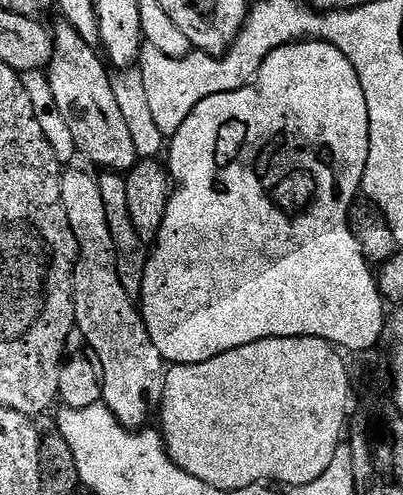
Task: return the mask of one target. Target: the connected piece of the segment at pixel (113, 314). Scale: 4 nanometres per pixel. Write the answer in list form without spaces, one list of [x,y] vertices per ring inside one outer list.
[[[66,170],[61,176],[63,189],[63,209],[67,209],[67,221],[71,221],[71,229],[77,242],[77,265],[73,269],[73,300],[75,301],[75,327],[85,339],[88,350],[93,350],[101,372],[101,394],[105,406],[111,409],[113,416],[125,427],[141,429],[146,426],[149,414],[158,410],[163,389],[167,364],[159,349],[151,341],[147,333],[147,325],[143,321],[138,304],[123,289],[119,282],[119,269],[115,269],[115,245],[111,241],[111,229],[107,229],[107,213],[103,210],[103,196],[99,193],[99,185],[94,176],[85,171]]]

